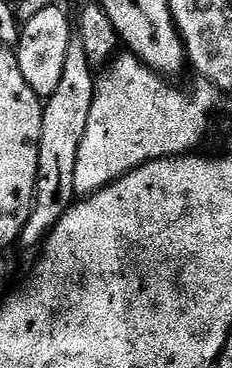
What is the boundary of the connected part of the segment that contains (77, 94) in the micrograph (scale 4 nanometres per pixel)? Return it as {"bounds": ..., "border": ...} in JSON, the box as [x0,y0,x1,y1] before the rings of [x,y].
{"bounds":[21,41,96,248],"border":[[[73,41],[65,57],[65,69],[61,69],[61,81],[56,91],[43,103],[35,203],[21,236],[22,246],[38,248],[55,228],[59,218],[76,202],[73,173],[77,167],[81,137],[85,137],[85,125],[89,125],[89,109],[93,109],[96,82],[96,72],[89,65],[83,44]]]}

